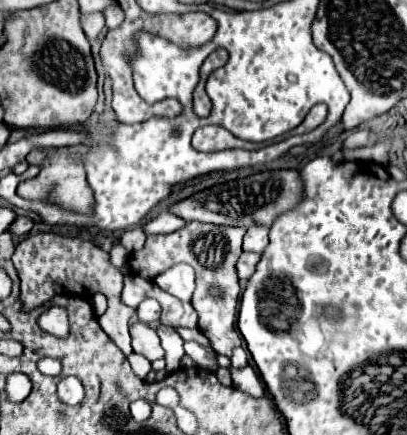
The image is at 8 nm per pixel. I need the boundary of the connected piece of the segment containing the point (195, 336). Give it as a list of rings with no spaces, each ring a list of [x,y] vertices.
[[[178,328],[176,332],[178,332],[184,340],[196,340],[196,342],[200,342],[200,344],[204,344],[204,346],[210,346],[208,338],[204,338],[204,334],[200,334],[200,330],[186,330],[186,328]]]

